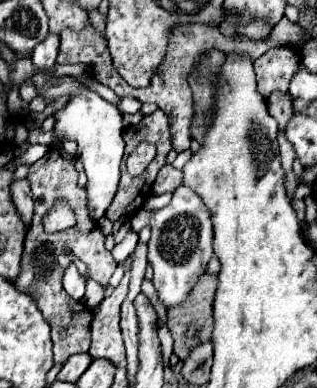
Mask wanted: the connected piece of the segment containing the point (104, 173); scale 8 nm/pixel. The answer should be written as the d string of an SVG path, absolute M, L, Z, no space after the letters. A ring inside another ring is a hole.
M49 33L47 35L47 41L41 41L35 49L33 49L33 65L35 65L35 73L33 77L29 77L29 81L33 81L39 89L39 95L43 95L47 99L47 105L63 95L63 93L69 93L73 99L67 103L65 109L57 111L55 113L55 137L61 141L63 137L69 137L69 139L75 139L77 145L79 145L79 151L77 151L77 157L83 161L85 165L85 173L87 173L87 207L89 207L89 213L95 221L99 221L107 207L111 205L115 193L117 193L117 185L119 185L119 163L121 163L121 157L123 157L123 123L121 123L121 113L115 105L107 103L105 99L101 99L97 93L89 91L87 87L83 87L77 79L73 77L49 77L45 75L45 69L53 67L55 65L55 57L59 53L59 35L55 33Z

